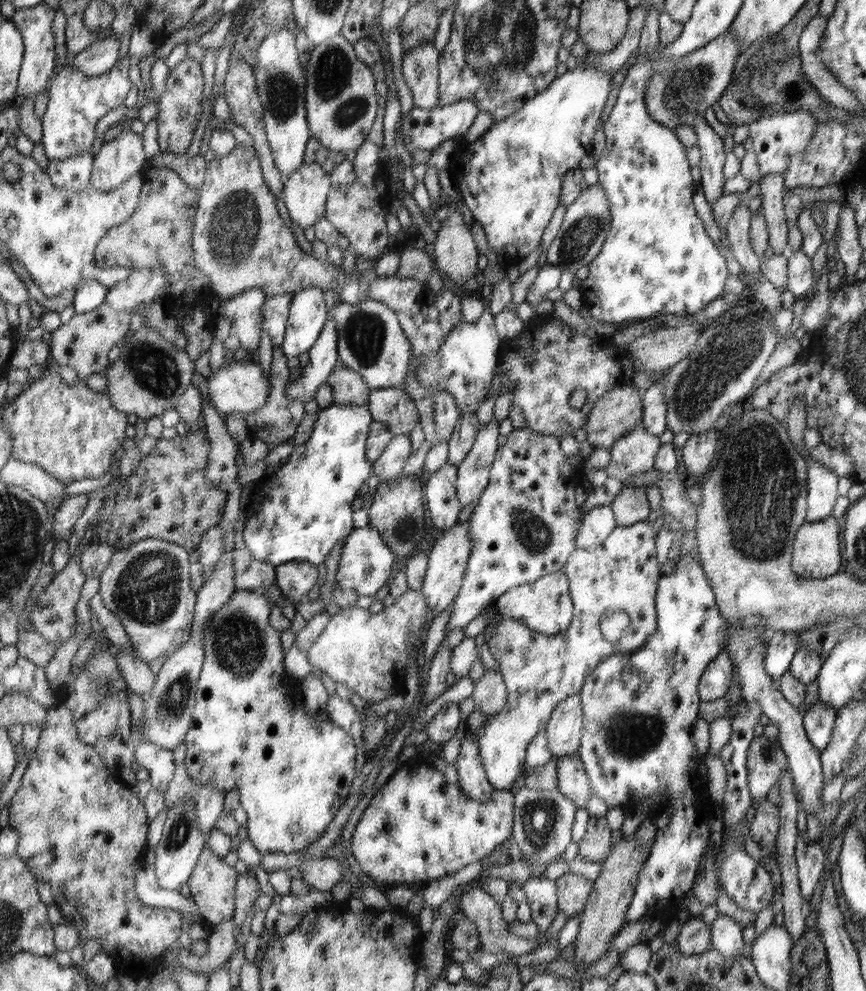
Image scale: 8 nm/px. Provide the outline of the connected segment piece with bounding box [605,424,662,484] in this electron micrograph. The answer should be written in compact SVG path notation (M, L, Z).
M640 424L609 450L611 460L605 469L608 477L624 484L630 475L654 470L661 446L660 438L648 433L647 426Z

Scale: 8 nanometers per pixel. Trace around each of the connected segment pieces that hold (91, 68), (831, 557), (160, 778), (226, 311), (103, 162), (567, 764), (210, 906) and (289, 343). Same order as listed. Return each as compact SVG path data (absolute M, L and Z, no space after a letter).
M112 35L92 43L76 55L72 60L72 67L86 76L100 76L110 72L118 61L120 50L120 41L115 38L116 36Z
M836 517L804 522L795 538L791 567L804 579L825 579L840 573L840 526Z
M147 741L137 743L135 750L136 762L149 772L149 781L153 788L167 792L168 785L175 773L172 750L164 750L159 744Z
M249 288L231 299L224 299L219 304L218 316L229 318L234 326L234 336L240 340L242 348L255 352L250 360L256 361L260 342L262 309L267 294L263 288Z
M132 129L122 131L118 137L105 143L100 148L98 154L93 156L93 167L89 182L103 192L110 192L122 184L126 183L135 174L139 174L146 167L146 154L142 147L142 136L134 133Z
M579 755L563 756L557 762L557 789L570 797L579 808L585 808L593 795L589 776Z
M207 846L199 856L189 880L190 896L201 913L201 919L213 926L233 919L235 915L235 887L241 867L228 865L224 858L213 853Z
M315 286L292 292L285 337L279 346L287 358L308 352L312 344L318 342L330 314L322 291L322 288Z

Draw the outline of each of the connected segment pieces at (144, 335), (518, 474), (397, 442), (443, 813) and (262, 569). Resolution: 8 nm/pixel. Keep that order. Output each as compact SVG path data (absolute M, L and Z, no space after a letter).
M143 325L138 331L130 333L133 335L128 345L122 347L127 337L119 344L120 359L109 363L102 375L108 379L106 396L112 400L115 408L126 415L135 414L146 422L154 416L162 417L164 411L176 407L180 396L192 385L194 360L186 351L180 351L164 339L154 328Z
M529 427L524 430L515 429L508 435L508 442L496 451L495 460L489 472L488 484L477 498L477 505L474 508L472 516L469 518L471 541L474 542L474 547L471 549L471 558L468 561L466 578L463 580L463 586L460 589L459 595L451 604L452 609L450 620L447 622L447 630L463 629L479 615L487 604L494 603L504 592L510 591L514 587L522 586L523 584L533 583L535 580L542 578L544 574L550 575L556 572L556 570L562 570L562 566L567 564L567 560L571 558L570 554L574 554L574 550L577 550L576 536L579 535L578 526L580 526L581 517L584 515L583 504L581 508L576 506L576 488L578 488L578 484L580 484L580 478L578 478L578 474L574 472L574 468L568 464L569 458L566 458L566 454L562 452L560 441L558 437L545 436L533 432Z
M394 435L388 447L382 455L374 462L374 474L380 481L389 481L402 476L402 469L407 459L414 454L410 437L406 435Z
M415 756L404 762L396 769L396 771L389 777L383 787L381 787L372 797L372 800L362 813L358 824L356 824L353 837L352 847L353 855L356 858L356 862L360 864L360 868L363 873L368 874L372 881L386 883L386 884L422 884L432 882L432 880L439 880L446 876L455 874L466 868L469 864L478 862L484 856L488 856L496 848L497 844L500 844L511 836L511 828L513 825L514 816L514 795L509 790L495 789L493 797L488 802L476 802L470 797L467 797L460 788L460 785L456 783L448 783L444 778L444 775L440 771L436 771L432 765L432 761L429 761L428 757Z
M248 549L234 550L235 585L237 590L260 591L275 584L275 565L256 560Z

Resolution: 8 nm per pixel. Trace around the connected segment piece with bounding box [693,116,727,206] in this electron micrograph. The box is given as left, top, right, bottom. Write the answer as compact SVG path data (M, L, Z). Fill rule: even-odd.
M703 116L695 120L693 125L697 134L697 146L701 152L699 169L701 185L710 206L716 203L724 193L724 180L722 166L724 166L724 144L722 138L714 134L714 130L706 124Z

